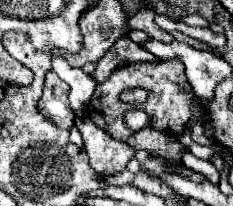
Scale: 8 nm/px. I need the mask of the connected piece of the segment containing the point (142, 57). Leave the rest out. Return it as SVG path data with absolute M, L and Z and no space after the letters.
M122 37L114 43L112 49L108 49L104 53L104 57L100 59L100 71L94 71L92 77L96 83L104 83L104 79L108 79L108 75L118 69L120 65L132 65L132 63L158 63L160 59L156 59L152 53L136 47L136 43L132 43L128 37Z

